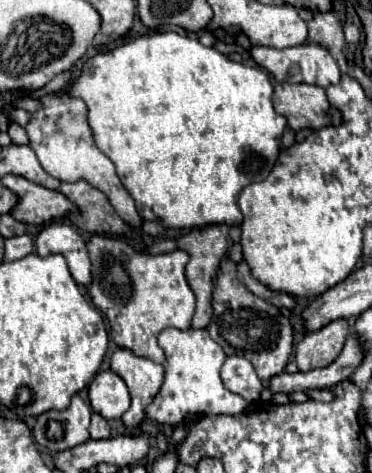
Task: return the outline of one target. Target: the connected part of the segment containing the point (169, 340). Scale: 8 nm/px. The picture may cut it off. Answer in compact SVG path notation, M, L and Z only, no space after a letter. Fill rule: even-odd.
M168 327L158 337L160 347L166 353L166 375L162 389L154 397L154 401L146 409L146 417L156 419L162 425L178 425L190 413L204 413L204 415L238 415L242 413L248 403L228 391L220 379L220 367L226 359L224 349L208 335L206 329L188 329L180 331Z

